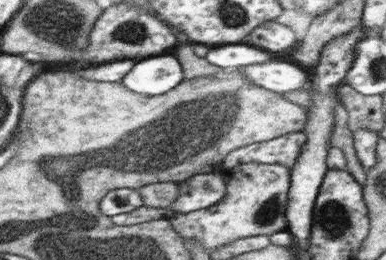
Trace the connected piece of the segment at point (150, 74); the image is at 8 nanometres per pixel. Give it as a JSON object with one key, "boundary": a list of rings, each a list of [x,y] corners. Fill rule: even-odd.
{"boundary":[[[162,55],[150,57],[148,61],[138,61],[120,83],[142,97],[156,97],[174,89],[174,85],[180,81],[180,63],[174,59],[174,55]]]}

